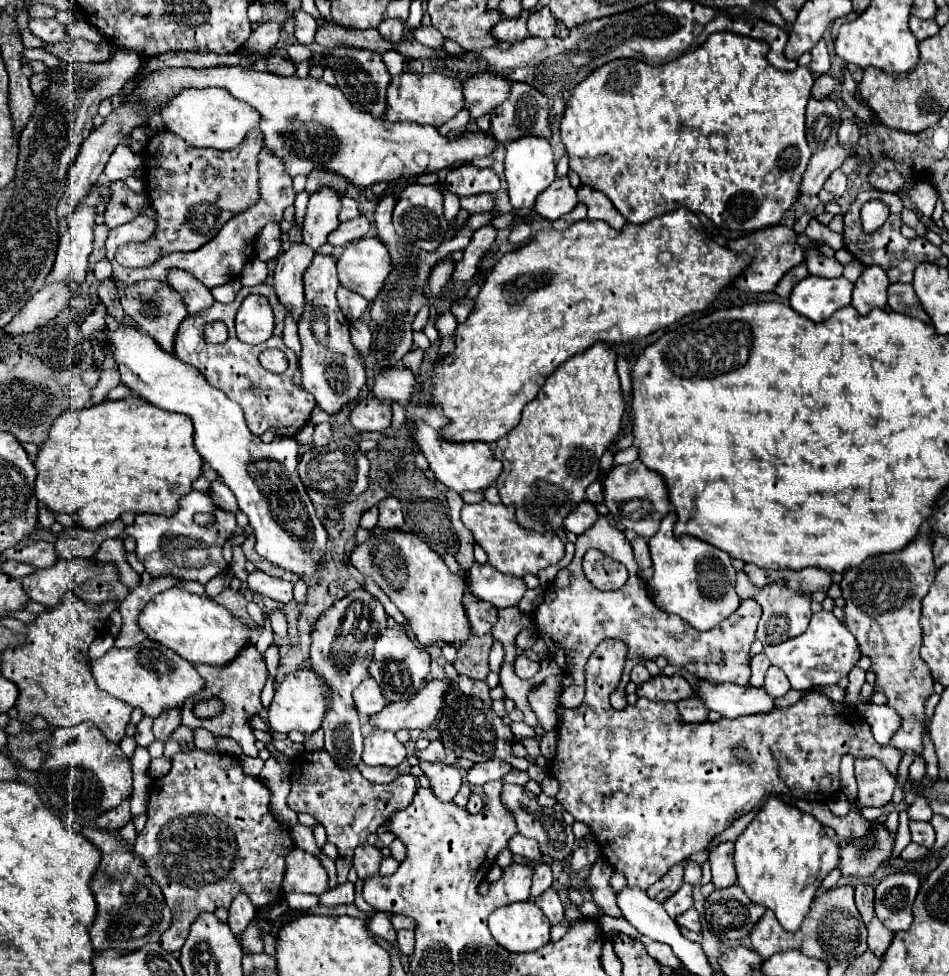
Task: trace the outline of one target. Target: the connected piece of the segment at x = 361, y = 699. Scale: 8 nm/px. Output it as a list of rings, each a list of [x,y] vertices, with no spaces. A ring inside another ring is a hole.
[[[368,677],[364,679],[352,693],[354,697],[354,705],[356,705],[356,711],[362,715],[362,717],[370,717],[378,711],[382,711],[386,707],[386,701],[382,697],[382,691],[378,687],[378,683]]]

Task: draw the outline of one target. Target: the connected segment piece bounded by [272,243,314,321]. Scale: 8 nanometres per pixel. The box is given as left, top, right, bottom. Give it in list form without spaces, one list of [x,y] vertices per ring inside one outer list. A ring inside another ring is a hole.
[[[292,245],[288,251],[284,251],[278,257],[278,265],[274,269],[274,291],[278,295],[278,301],[284,305],[286,313],[292,315],[294,321],[300,319],[304,311],[304,283],[302,275],[306,267],[310,265],[314,253],[304,245]]]

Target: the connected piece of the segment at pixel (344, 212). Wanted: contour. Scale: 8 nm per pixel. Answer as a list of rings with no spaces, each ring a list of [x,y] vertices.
[[[342,197],[340,201],[342,201],[340,215],[338,215],[340,221],[350,221],[350,219],[354,219],[354,217],[360,215],[360,213],[358,213],[358,205],[356,205],[354,199],[350,199],[350,197]]]

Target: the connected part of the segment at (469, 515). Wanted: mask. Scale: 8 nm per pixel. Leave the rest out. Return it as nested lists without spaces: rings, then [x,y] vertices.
[[[488,501],[462,507],[462,521],[472,531],[474,541],[486,551],[488,563],[494,565],[498,571],[504,571],[508,575],[524,575],[524,573],[538,573],[540,569],[548,565],[556,565],[564,555],[564,543],[554,533],[536,533],[522,529],[516,523],[514,507],[508,505],[492,505]]]

